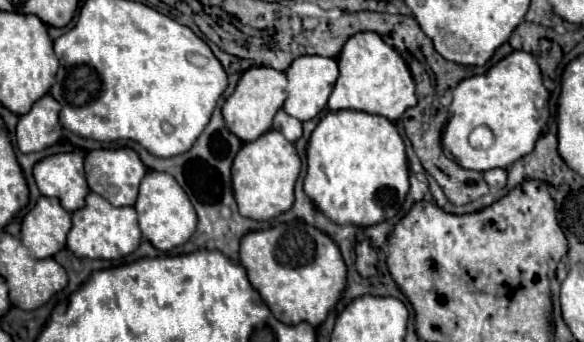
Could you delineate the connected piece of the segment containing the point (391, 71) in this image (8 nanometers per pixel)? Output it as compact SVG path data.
M358 32L350 36L336 60L340 76L328 100L330 110L362 110L394 122L404 114L404 110L416 106L414 80L406 62L376 32Z

